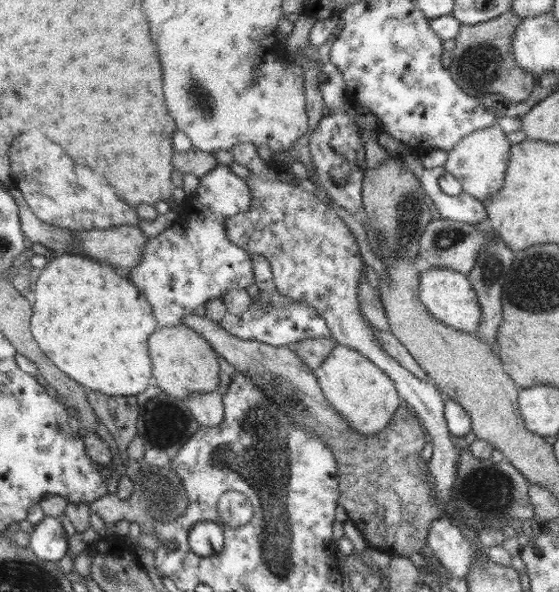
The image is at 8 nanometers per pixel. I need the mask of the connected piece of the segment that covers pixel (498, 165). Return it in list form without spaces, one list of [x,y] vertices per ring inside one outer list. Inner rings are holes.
[[[497,122],[489,128],[471,132],[455,146],[447,151],[448,159],[444,165],[446,172],[452,174],[463,190],[483,202],[489,195],[499,192],[504,185],[505,171],[510,159],[511,144],[507,134],[497,126]]]

